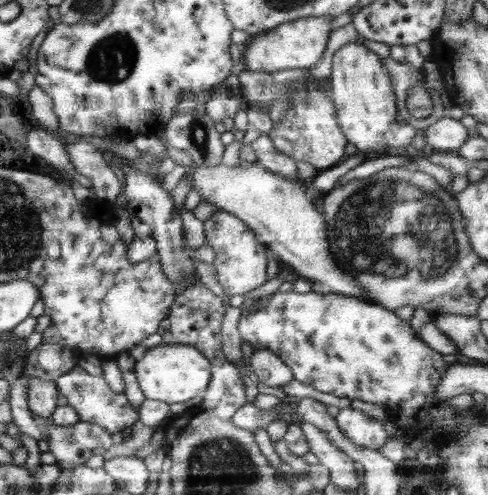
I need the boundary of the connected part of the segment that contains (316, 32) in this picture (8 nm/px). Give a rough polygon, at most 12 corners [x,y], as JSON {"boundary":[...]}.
{"boundary":[[330,16],[281,24],[245,46],[248,72],[310,69]]}

